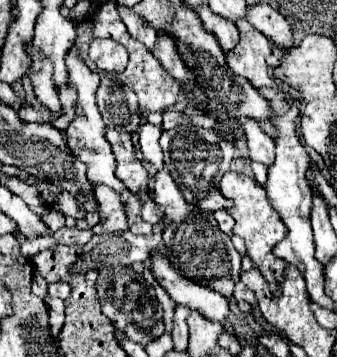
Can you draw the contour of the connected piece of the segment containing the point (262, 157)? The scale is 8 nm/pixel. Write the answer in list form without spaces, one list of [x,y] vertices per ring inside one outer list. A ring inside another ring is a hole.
[[[246,118],[242,122],[246,140],[248,140],[248,148],[250,148],[250,160],[262,162],[262,164],[272,164],[274,160],[274,140],[256,124],[256,120]]]

